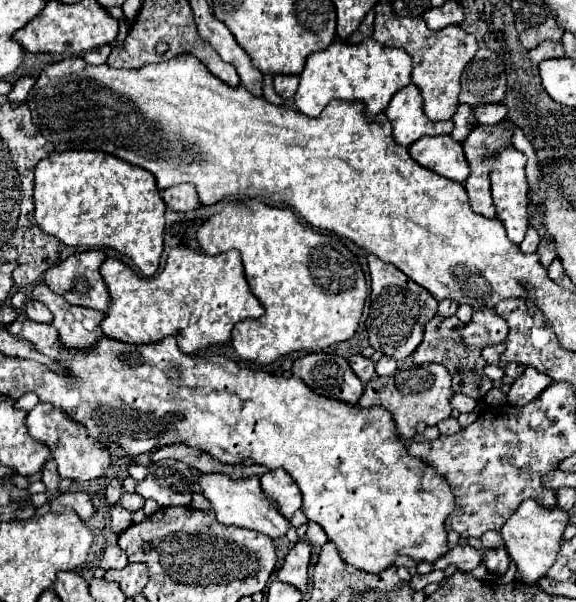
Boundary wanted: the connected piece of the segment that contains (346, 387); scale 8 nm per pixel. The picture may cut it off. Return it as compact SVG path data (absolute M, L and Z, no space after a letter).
M319 352L295 360L293 376L299 376L311 390L349 404L357 404L363 394L363 382L355 376L349 362L335 354Z

